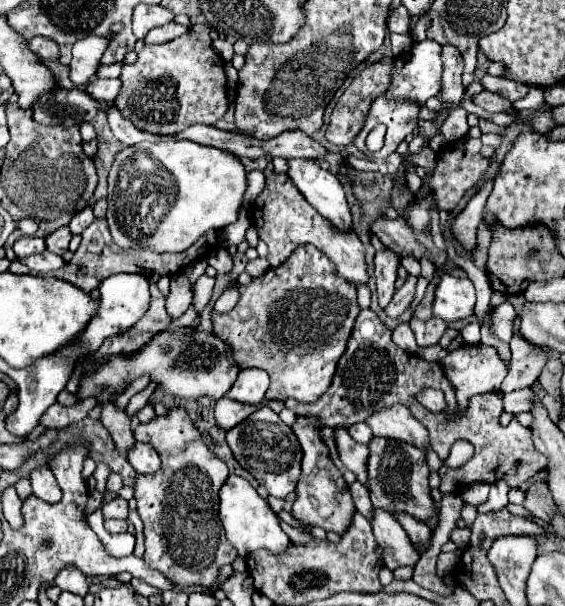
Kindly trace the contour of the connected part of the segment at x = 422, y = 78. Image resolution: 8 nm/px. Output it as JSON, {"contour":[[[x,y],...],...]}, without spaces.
{"contour":[[[423,40],[413,44],[409,52],[403,52],[395,58],[393,70],[391,70],[391,86],[383,94],[387,100],[411,100],[419,106],[423,106],[431,96],[439,94],[439,80],[441,80],[441,44],[433,40]]]}

